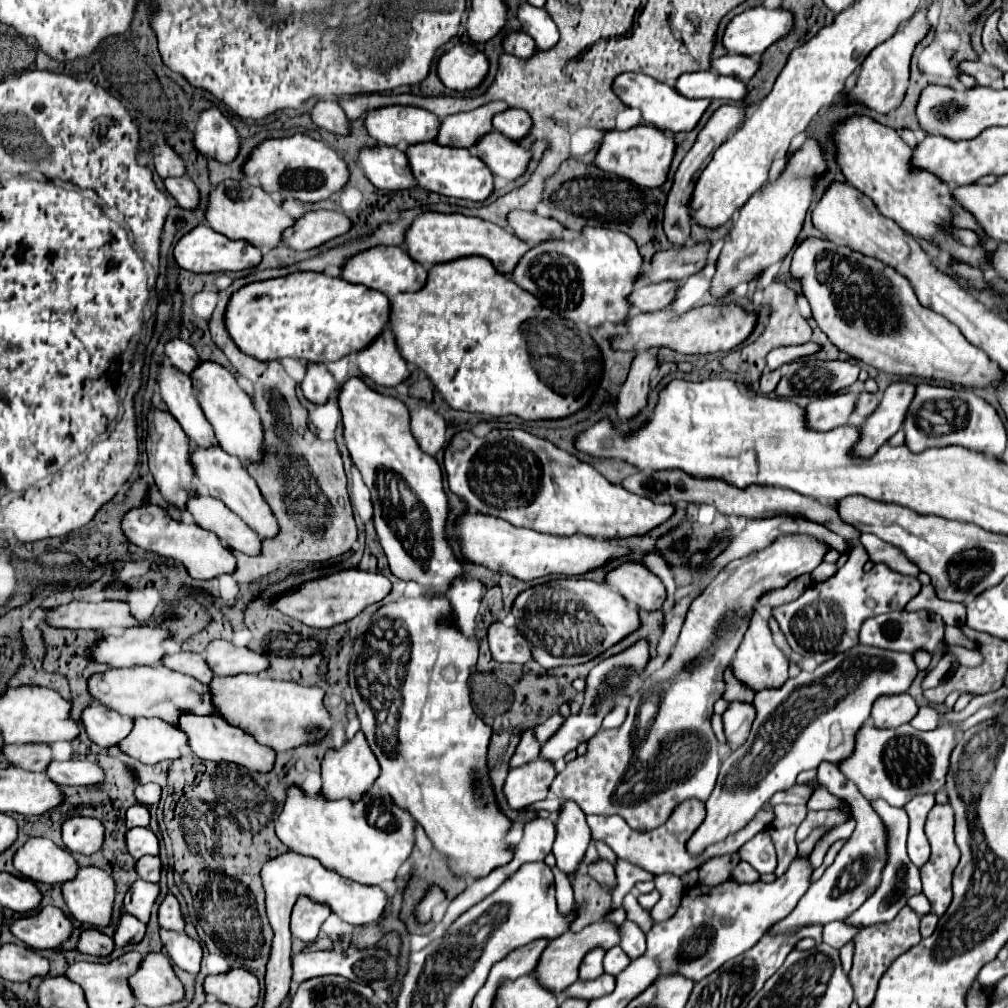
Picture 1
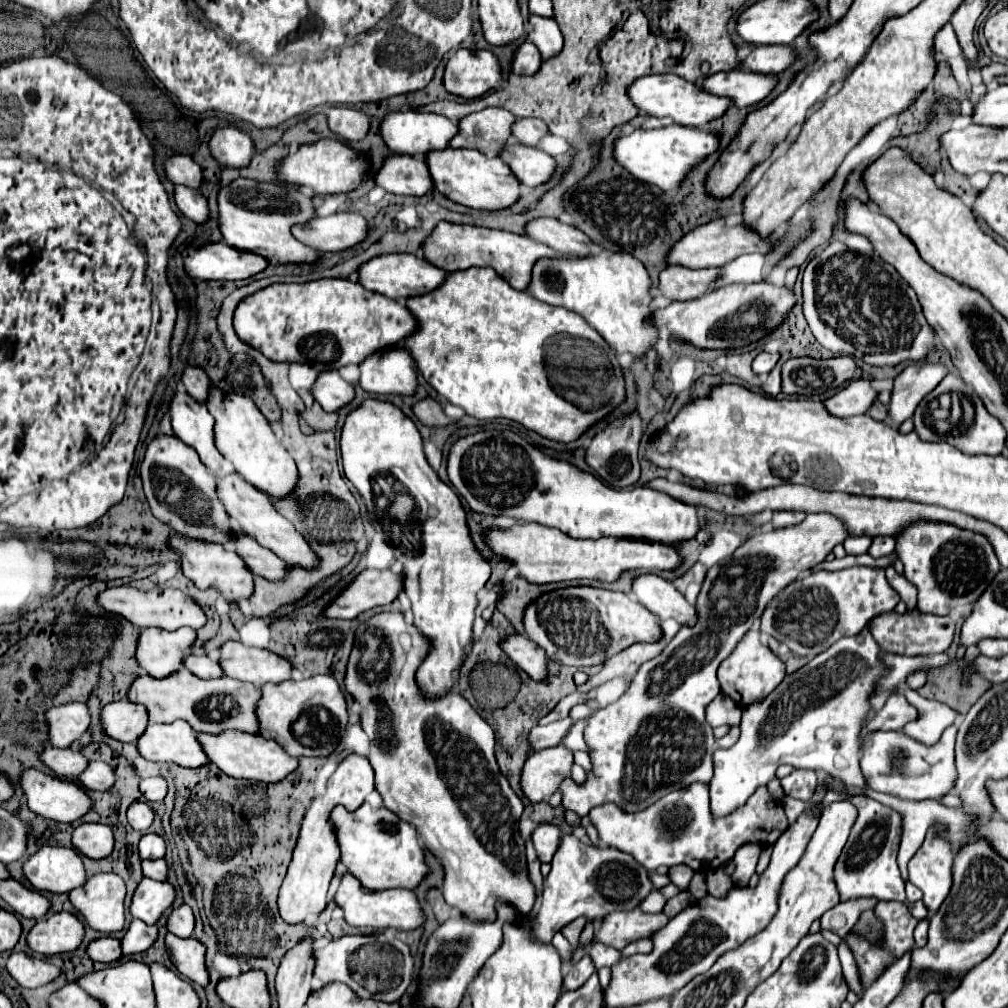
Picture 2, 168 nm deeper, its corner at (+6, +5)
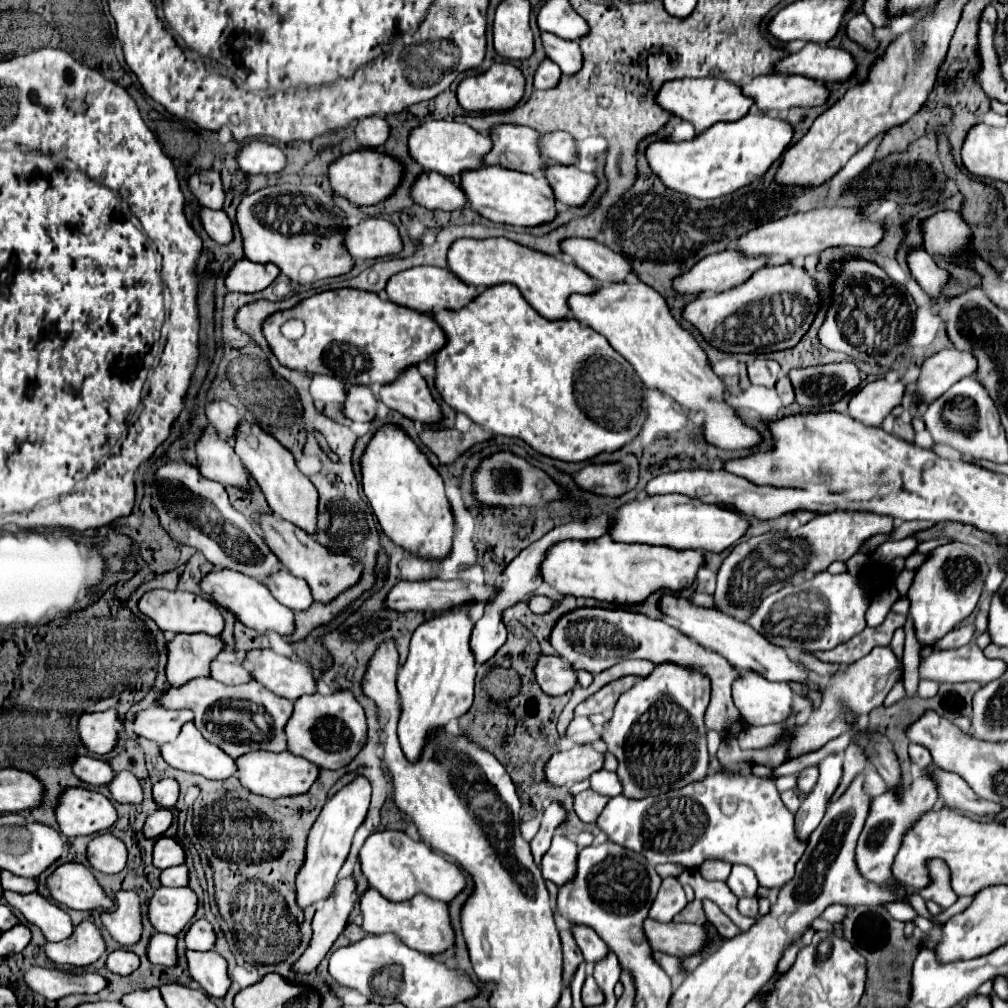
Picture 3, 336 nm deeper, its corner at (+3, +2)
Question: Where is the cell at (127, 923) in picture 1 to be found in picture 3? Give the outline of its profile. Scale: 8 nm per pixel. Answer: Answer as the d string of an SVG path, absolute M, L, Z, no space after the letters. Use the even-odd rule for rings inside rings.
M154 932L148 948L148 960L152 964L160 964L164 968L178 966L178 954L176 954L176 938L168 934Z

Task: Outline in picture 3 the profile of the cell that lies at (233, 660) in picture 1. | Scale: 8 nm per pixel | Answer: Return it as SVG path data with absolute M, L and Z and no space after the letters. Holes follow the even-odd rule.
M274 650L248 652L244 666L248 666L256 682L290 702L296 702L304 694L316 694L316 678L308 666L280 656Z

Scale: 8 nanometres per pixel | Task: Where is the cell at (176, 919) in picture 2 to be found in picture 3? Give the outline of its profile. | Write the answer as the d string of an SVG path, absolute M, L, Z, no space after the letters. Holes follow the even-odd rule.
M196 920L186 932L188 950L208 952L214 948L214 944L216 944L216 932L208 920Z

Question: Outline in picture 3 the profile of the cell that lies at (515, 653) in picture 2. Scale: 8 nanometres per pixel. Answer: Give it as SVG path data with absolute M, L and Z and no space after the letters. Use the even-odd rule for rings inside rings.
M540 656L536 664L536 680L548 696L562 696L576 684L574 668L558 656Z

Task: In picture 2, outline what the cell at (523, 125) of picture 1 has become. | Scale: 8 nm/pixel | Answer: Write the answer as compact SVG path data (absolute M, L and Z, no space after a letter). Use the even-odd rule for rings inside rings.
M517 117L513 123L513 137L515 137L515 141L519 141L523 145L537 145L539 137L543 137L545 133L547 133L547 127L541 119Z

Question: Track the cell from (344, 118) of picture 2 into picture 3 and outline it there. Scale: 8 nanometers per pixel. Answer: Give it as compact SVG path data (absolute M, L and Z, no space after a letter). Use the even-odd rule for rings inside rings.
M370 116L370 118L364 118L358 122L354 134L362 142L362 146L378 148L388 140L390 124L380 116Z

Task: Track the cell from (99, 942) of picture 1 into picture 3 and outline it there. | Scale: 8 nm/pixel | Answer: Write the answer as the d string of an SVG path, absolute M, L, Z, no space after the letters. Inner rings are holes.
M116 950L116 952L108 954L106 968L108 968L110 972L114 972L114 974L128 976L128 974L132 974L138 966L140 966L140 958L138 958L134 952L128 952L128 950Z

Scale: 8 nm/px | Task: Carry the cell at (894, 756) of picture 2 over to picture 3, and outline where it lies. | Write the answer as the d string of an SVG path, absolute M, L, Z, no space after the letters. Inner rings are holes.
M936 766L928 768L928 772L932 772L932 776L936 776L936 782L940 784L940 796L942 796L946 808L966 810L976 816L994 816L1004 810L1002 804L998 804L998 802L978 798L972 790L966 788L968 784L964 784L964 780L960 780L956 774L940 772L940 768L936 768Z

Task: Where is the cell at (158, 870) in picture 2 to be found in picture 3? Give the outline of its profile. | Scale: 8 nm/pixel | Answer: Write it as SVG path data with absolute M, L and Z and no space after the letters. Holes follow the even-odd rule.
M182 864L182 866L172 866L162 870L160 882L162 886L176 886L176 888L188 886L188 866Z

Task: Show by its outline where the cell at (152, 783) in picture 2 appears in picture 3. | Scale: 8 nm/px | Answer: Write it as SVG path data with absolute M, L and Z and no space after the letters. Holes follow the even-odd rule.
M168 778L154 784L154 800L162 808L174 808L178 802L178 794L180 794L180 786L176 780Z

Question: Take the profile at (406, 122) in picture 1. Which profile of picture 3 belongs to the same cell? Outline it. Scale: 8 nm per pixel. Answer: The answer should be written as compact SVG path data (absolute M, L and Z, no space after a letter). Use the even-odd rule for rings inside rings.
M430 120L420 128L414 128L408 140L410 154L418 160L424 170L436 170L450 178L460 178L462 172L478 170L484 166L484 156L492 150L492 138L480 134L468 124L458 124L454 120Z

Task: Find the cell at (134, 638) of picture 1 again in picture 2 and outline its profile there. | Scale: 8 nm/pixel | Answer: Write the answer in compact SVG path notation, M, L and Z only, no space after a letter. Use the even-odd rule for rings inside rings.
M159 627L143 629L137 641L135 659L153 677L165 677L179 671L183 657L187 657L195 631L181 627L177 631L165 631Z

